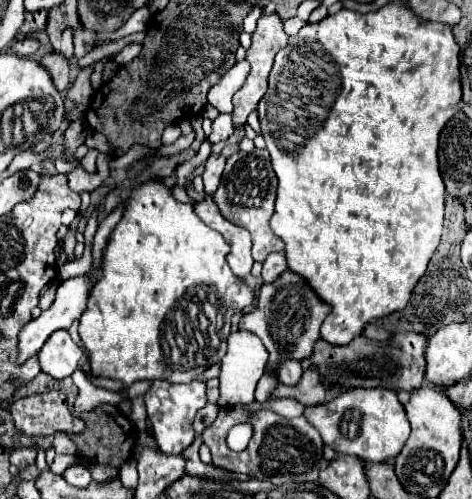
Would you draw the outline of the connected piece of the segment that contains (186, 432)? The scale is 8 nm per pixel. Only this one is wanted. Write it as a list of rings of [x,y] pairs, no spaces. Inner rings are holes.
[[[153,381],[143,399],[145,399],[145,407],[147,407],[147,417],[151,421],[151,431],[153,431],[153,435],[157,435],[159,449],[163,453],[179,455],[187,445],[193,443],[193,439],[195,439],[193,417],[207,403],[203,381],[191,381],[187,385],[175,385],[169,381]]]

